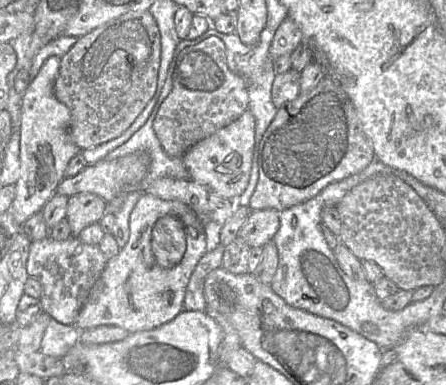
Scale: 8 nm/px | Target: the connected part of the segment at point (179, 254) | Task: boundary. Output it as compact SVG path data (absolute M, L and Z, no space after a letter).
M144 192L134 206L129 219L130 236L126 245L106 266L80 309L75 327L80 331L98 326L117 326L130 334L157 328L177 317L184 310L184 298L189 279L206 250L204 228L195 212L183 202L164 200Z

